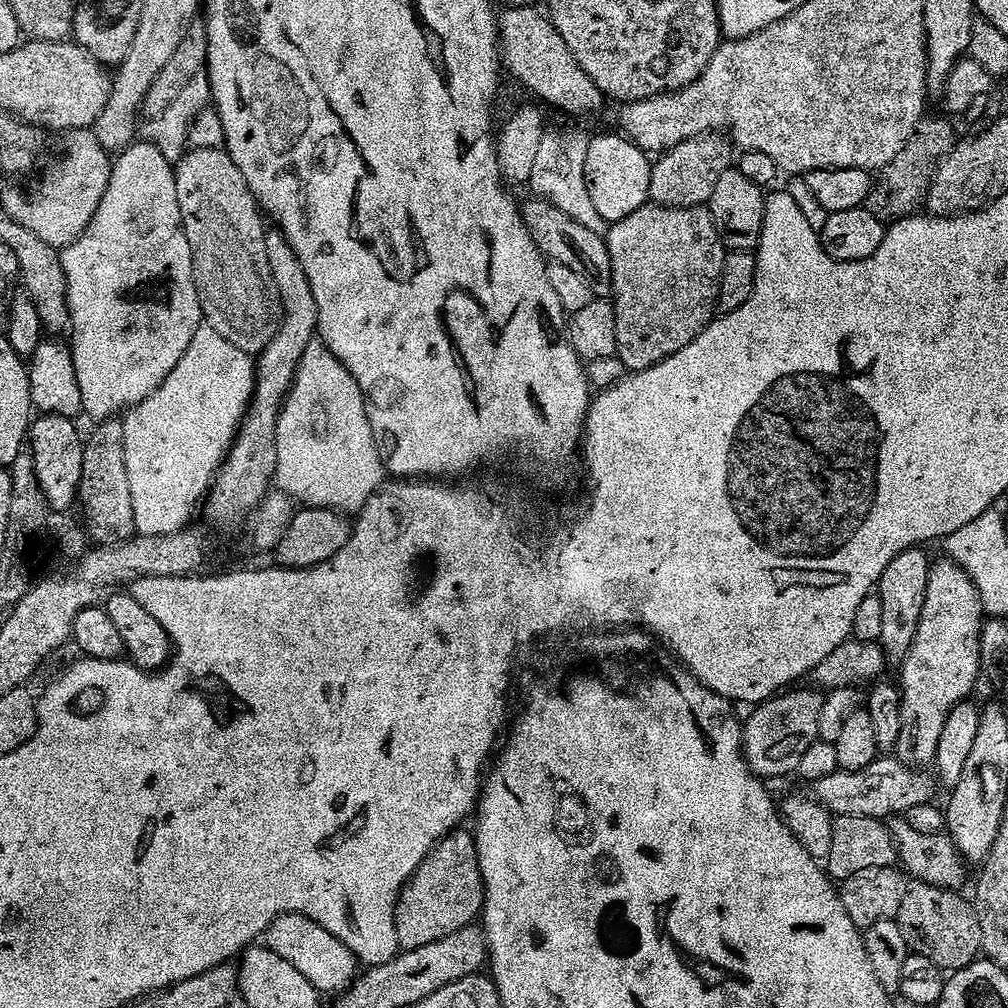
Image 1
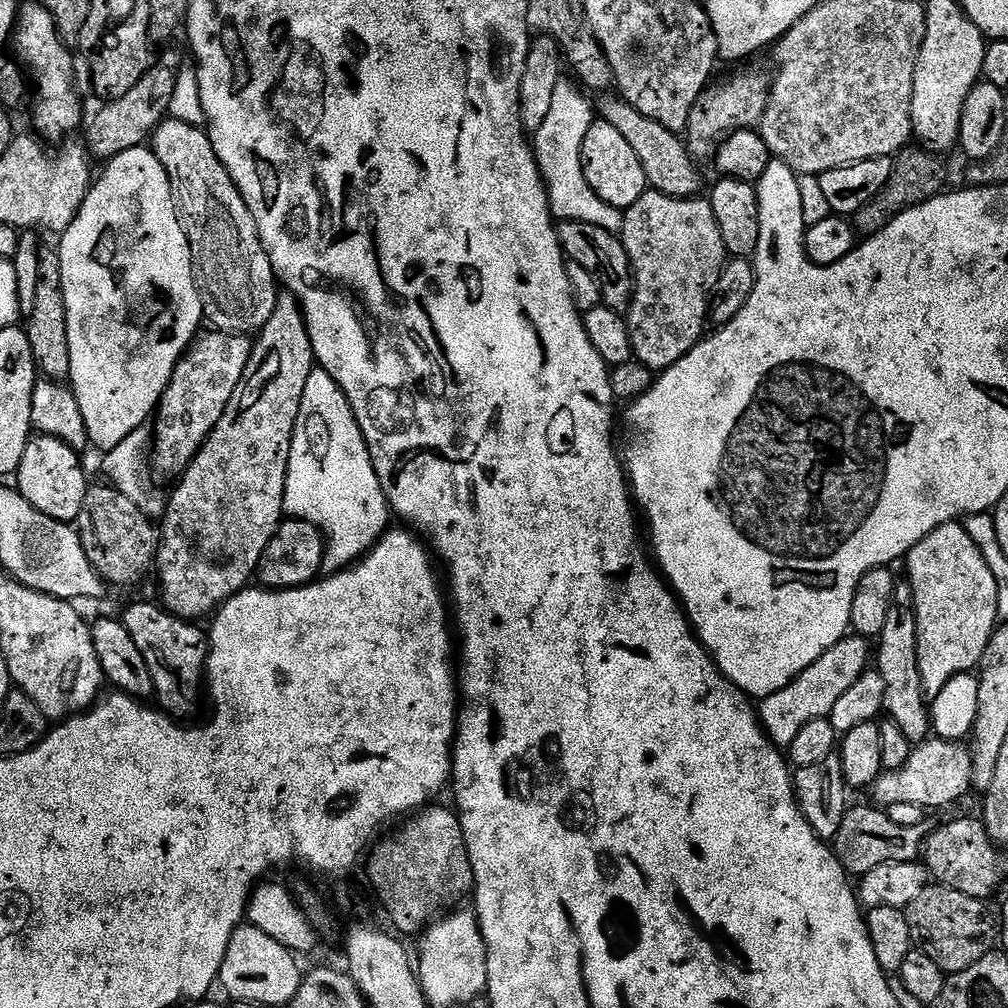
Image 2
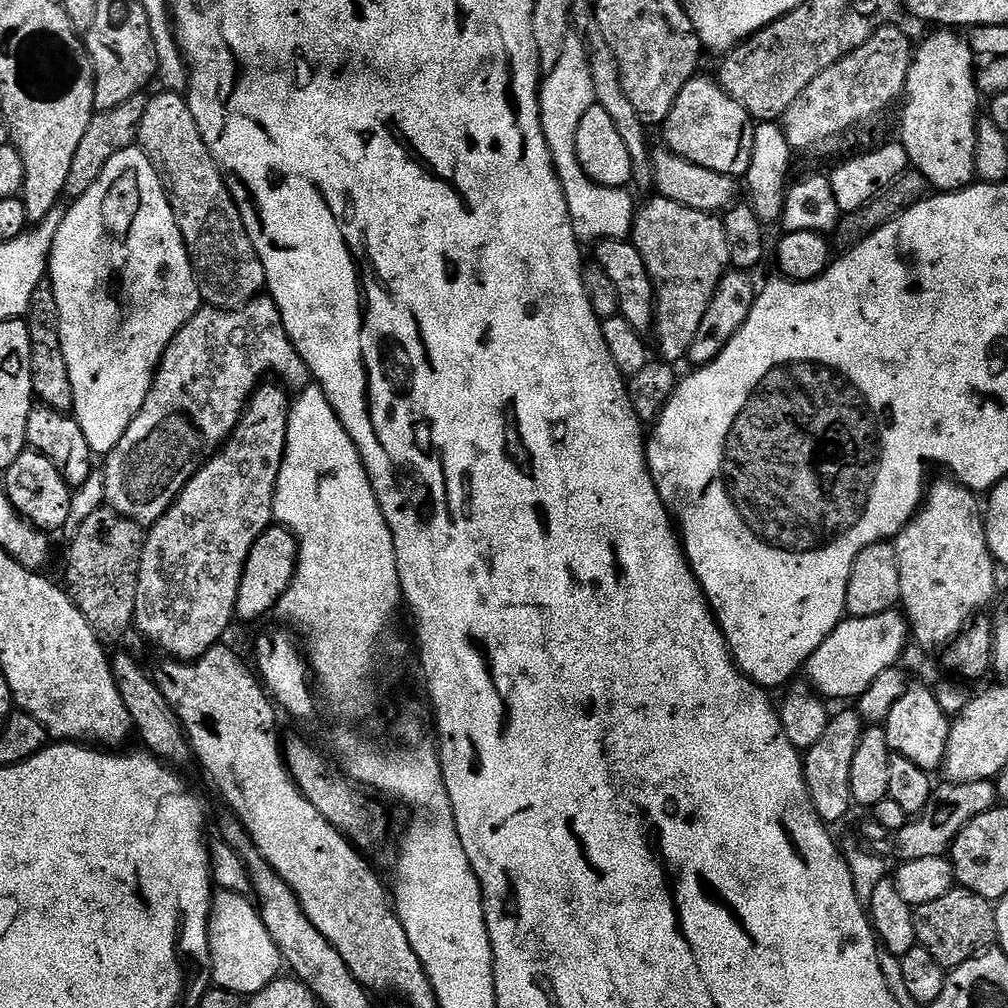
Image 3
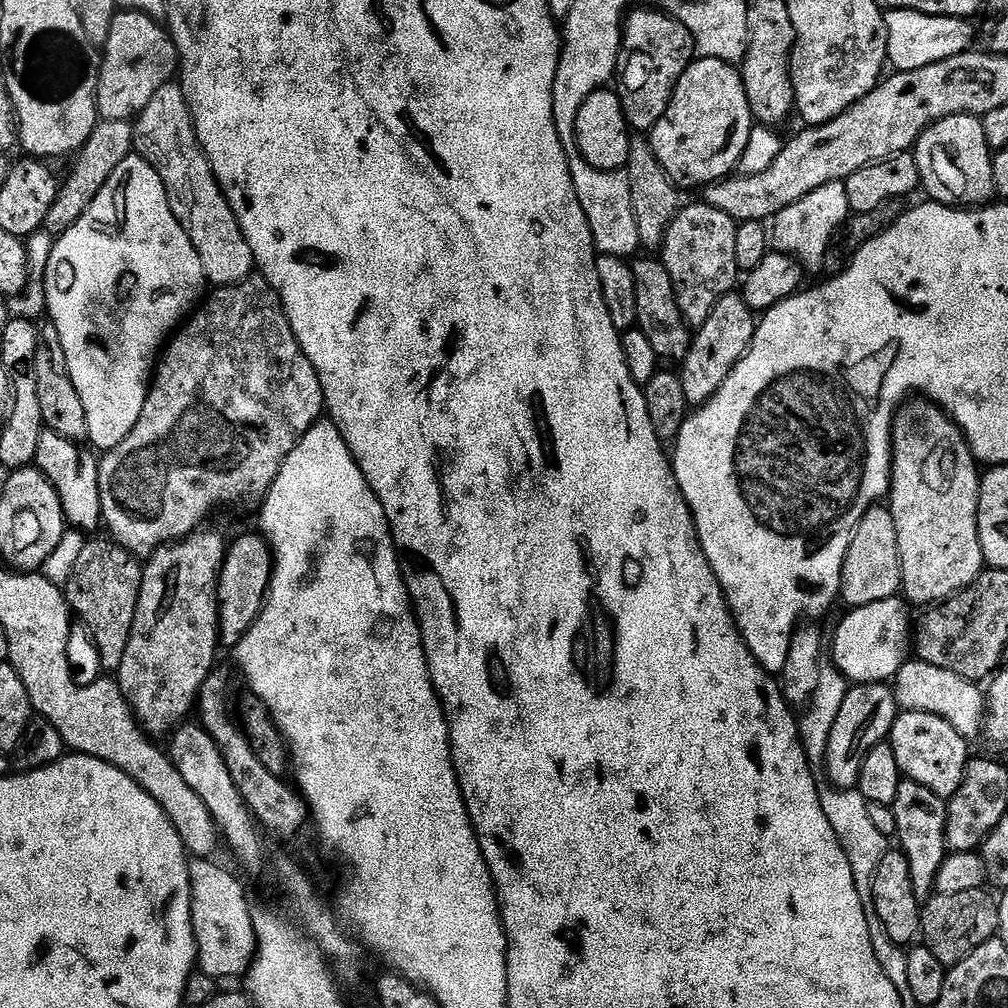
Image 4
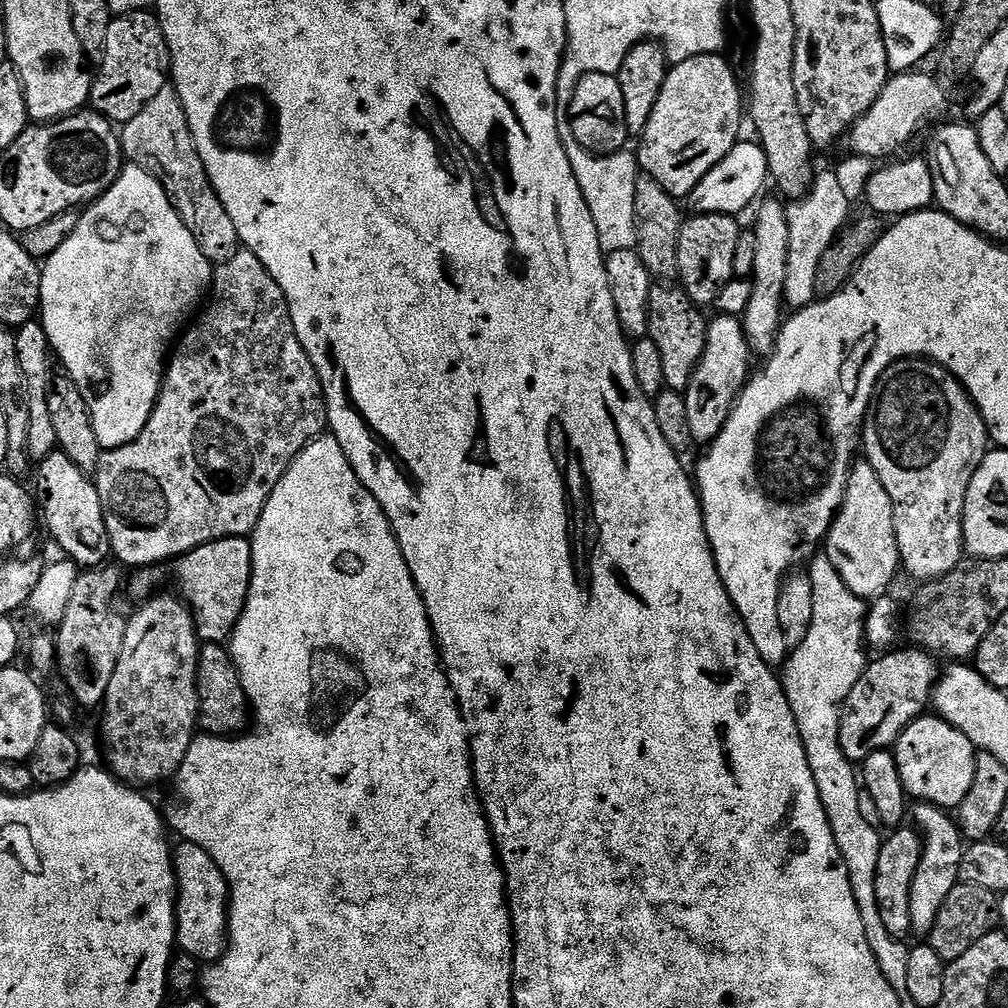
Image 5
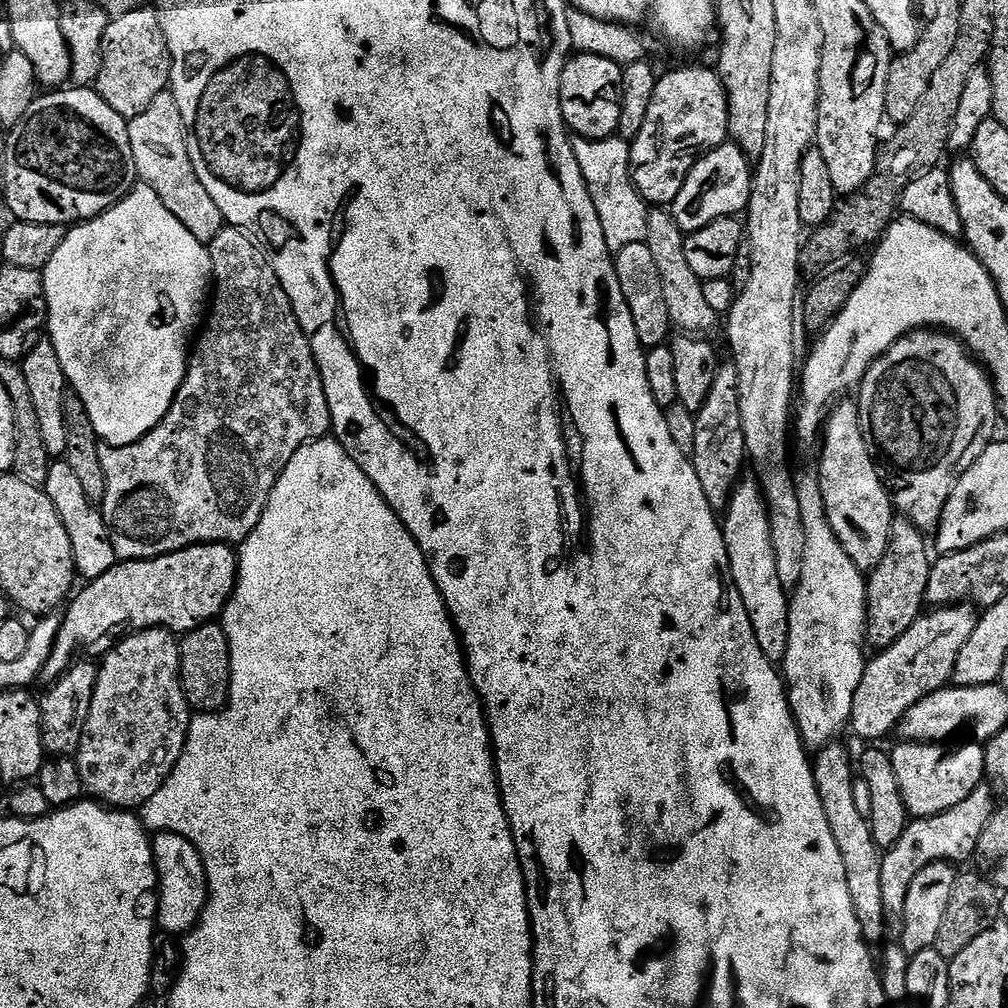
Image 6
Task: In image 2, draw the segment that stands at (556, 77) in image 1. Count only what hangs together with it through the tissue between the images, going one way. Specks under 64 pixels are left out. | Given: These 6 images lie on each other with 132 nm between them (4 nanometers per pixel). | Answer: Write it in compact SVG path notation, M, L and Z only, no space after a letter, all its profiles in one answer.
M604 94L599 100L599 119L610 122L610 126L614 126L622 134L622 138L626 138L626 142L634 150L634 155L638 157L638 162L642 162L642 170L646 170L651 191L683 200L691 200L701 195L697 161L689 155L687 143L677 133L666 130L666 126L654 122L654 118L638 114L638 110L620 99L619 95Z

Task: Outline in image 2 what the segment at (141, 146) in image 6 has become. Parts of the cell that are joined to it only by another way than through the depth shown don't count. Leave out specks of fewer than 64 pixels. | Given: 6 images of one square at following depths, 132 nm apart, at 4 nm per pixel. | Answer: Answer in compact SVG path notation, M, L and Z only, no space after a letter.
M166 118L152 133L150 147L158 162L162 162L162 170L166 170L170 178L172 196L176 199L176 213L180 216L184 233L190 242L192 273L200 292L200 301L204 304L204 320L212 323L209 325L215 331L232 332L236 336L256 334L261 328L269 327L273 323L272 315L278 312L278 281L270 266L270 258L262 246L254 214L250 214L226 166L222 166L218 154L214 154L214 146L207 131L203 127L195 128L186 122Z

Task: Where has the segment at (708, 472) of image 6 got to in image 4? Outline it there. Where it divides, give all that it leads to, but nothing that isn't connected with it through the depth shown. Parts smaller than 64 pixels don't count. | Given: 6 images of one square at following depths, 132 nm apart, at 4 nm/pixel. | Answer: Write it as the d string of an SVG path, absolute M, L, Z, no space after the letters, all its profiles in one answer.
M729 294L718 298L714 310L710 310L710 318L706 318L701 328L695 329L692 344L678 368L682 390L689 406L706 404L716 397L722 382L726 382L740 357L748 353L757 323L757 313L746 306L743 295Z

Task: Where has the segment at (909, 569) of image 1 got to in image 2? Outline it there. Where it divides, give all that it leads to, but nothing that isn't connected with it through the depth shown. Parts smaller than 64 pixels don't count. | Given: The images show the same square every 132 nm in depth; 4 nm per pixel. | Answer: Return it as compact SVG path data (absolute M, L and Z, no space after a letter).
M906 582L897 583L894 598L890 602L890 611L886 617L886 626L874 648L874 668L882 674L886 682L884 712L913 742L929 739L932 729L930 704L922 686L922 674L918 670L918 618L912 601L912 588Z

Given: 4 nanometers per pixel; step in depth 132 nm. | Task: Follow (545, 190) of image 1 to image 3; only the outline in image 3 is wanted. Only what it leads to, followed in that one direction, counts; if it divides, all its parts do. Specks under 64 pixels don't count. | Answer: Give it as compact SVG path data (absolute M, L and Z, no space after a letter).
M579 35L569 36L562 58L552 72L543 77L540 85L540 117L550 146L556 173L566 194L572 225L581 241L626 240L631 237L632 223L636 221L637 201L632 201L628 188L607 188L594 182L578 162L578 126L586 112L596 104L594 78L588 57L588 45Z

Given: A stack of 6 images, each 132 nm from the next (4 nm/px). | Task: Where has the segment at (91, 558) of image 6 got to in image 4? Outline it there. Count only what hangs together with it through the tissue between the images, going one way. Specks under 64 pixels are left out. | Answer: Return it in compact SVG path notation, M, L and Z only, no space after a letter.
M45 430L38 438L38 454L34 464L42 474L46 474L54 490L58 490L65 521L73 529L85 534L99 533L96 531L102 528L100 515L102 502L100 501L100 461L97 453L70 438L62 438L62 434Z

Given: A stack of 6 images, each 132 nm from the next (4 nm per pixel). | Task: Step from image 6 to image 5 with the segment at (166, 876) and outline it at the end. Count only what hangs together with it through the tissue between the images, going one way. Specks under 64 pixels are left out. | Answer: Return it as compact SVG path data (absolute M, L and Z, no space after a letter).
M187 842L177 845L172 853L172 868L176 871L176 943L179 951L190 954L198 961L215 962L228 947L228 883L214 858L210 858L202 846Z

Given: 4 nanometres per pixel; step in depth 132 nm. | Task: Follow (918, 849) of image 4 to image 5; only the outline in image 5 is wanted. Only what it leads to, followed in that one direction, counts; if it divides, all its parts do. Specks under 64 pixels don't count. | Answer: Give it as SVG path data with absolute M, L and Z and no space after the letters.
M923 802L917 803L910 812L910 820L913 820L911 823L922 833L922 851L918 870L910 886L910 922L912 932L920 935L920 938L931 937L934 922L938 922L938 914L946 898L950 898L950 890L954 890L960 883L966 841L960 831L959 823L948 816L951 815L945 809Z

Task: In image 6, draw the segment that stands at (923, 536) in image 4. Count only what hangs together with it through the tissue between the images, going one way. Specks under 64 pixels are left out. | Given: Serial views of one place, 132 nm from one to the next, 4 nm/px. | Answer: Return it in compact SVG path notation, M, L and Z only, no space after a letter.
M917 330L894 342L868 367L858 389L858 403L866 446L883 475L891 481L895 511L922 533L935 533L954 486L958 486L962 474L978 462L997 435L996 389L988 373L962 340L943 330Z

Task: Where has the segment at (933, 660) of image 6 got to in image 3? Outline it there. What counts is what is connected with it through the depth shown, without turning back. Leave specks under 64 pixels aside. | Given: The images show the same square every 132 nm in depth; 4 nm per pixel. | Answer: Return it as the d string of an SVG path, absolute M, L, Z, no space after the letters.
M859 711L840 712L831 717L826 726L826 734L814 746L803 753L804 777L810 798L814 802L814 810L825 822L840 820L851 808L854 808L852 791L850 790L850 766L854 763L854 753L858 751L860 735L866 727L860 719Z

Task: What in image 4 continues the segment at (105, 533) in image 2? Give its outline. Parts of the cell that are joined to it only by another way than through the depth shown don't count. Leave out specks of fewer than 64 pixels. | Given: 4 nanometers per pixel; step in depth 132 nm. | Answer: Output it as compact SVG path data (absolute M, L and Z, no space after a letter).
M100 538L89 539L78 557L74 574L66 585L66 599L71 611L75 615L77 612L84 619L85 626L92 631L101 662L116 670L126 654L136 607L140 601L142 564L136 561L139 559L129 549L121 548L111 539L96 539Z

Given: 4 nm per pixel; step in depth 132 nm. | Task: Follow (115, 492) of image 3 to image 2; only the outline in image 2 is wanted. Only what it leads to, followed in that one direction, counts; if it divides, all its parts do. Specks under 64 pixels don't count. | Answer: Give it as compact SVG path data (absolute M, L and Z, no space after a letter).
M215 330L206 332L197 335L184 357L176 363L174 374L160 399L160 406L154 413L156 432L154 428L154 439L150 444L150 468L156 471L160 480L175 481L200 453L200 447L206 443L214 426L218 426L250 362L253 341L248 336Z

